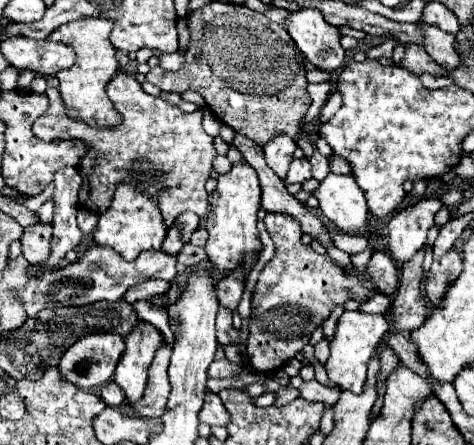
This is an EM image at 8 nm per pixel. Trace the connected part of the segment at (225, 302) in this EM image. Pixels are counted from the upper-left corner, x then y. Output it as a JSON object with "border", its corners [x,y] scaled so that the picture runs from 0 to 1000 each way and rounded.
{"border":[[[498,611],[481,625],[468,625],[460,638],[456,638],[456,670],[460,670],[460,683],[481,692],[481,697],[498,697],[502,683],[506,683],[506,670],[511,670],[511,656],[515,656],[515,616]]]}

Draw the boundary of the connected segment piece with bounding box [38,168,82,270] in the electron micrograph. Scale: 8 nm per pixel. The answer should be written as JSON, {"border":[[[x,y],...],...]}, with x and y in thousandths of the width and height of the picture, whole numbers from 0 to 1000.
{"border":[[[131,378],[114,396],[114,530],[110,530],[110,566],[93,593],[80,593],[93,602],[118,602],[127,584],[139,575],[139,566],[156,562],[169,539],[173,521],[160,503],[160,476],[165,476],[165,427],[169,427],[173,400],[160,378]]]}

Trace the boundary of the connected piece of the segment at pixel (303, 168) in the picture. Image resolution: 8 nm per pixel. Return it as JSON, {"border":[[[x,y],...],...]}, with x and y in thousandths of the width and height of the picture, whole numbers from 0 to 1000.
{"border":[[[633,355],[633,360],[616,360],[616,369],[612,369],[612,382],[608,382],[608,396],[603,396],[603,413],[620,413],[620,409],[629,409],[629,413],[637,413],[637,409],[646,409],[646,404],[654,404],[658,400],[658,387],[654,387],[654,369],[650,369],[650,360],[646,355]]]}

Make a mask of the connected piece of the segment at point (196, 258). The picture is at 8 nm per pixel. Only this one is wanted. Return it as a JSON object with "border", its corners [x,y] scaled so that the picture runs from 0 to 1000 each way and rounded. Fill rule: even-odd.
{"border":[[[392,548],[373,571],[373,587],[392,600],[414,600],[426,584],[435,582],[430,557],[409,557],[405,548]]]}

